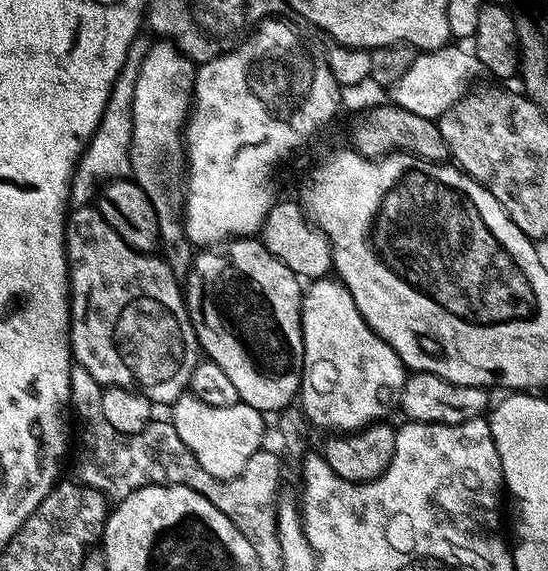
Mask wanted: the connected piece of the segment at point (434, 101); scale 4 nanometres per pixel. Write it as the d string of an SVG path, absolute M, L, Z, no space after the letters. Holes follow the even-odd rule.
M445 46L433 52L420 52L416 61L391 87L391 103L398 105L412 114L419 114L427 120L439 119L465 95L466 84L482 72L481 62L475 51L464 49L464 46ZM456 47L456 48L452 48Z

